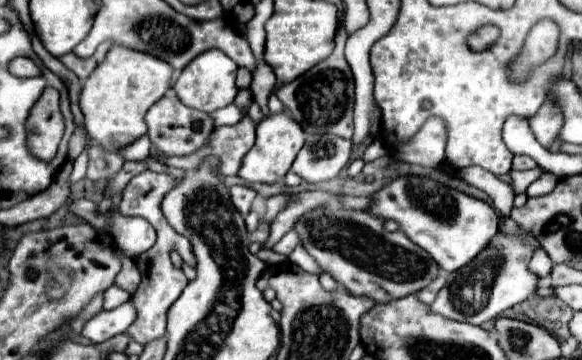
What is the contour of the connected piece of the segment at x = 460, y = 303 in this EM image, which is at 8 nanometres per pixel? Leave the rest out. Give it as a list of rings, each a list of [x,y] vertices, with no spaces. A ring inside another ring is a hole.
[[[519,230],[519,234],[513,236],[497,232],[493,236],[493,242],[489,242],[489,246],[473,262],[447,276],[447,284],[439,292],[437,300],[431,304],[431,310],[451,320],[469,322],[477,326],[487,320],[495,320],[497,316],[501,316],[503,310],[531,298],[537,292],[539,278],[529,270],[529,260],[539,248],[541,246],[537,238],[527,230]],[[481,290],[493,290],[493,294],[475,294]]]

